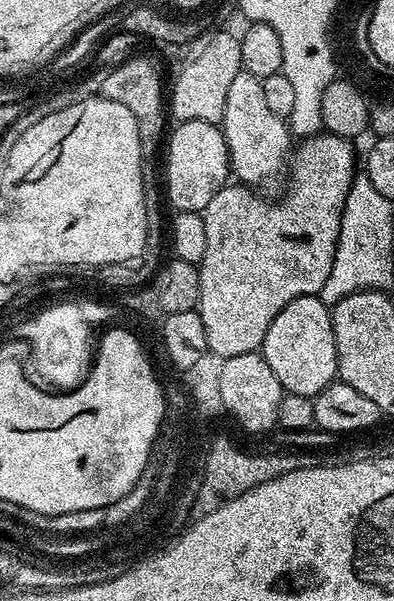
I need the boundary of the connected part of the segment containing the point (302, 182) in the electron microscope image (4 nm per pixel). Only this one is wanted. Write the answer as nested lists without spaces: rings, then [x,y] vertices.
[[[306,136],[298,144],[301,145],[298,148],[296,145],[291,152],[291,163],[287,168],[289,189],[281,204],[268,204],[263,197],[253,193],[256,191],[252,187],[229,182],[217,191],[211,202],[207,202],[201,213],[203,231],[207,233],[207,250],[197,270],[199,302],[195,310],[203,318],[209,352],[221,360],[258,351],[267,334],[267,326],[275,322],[275,314],[279,314],[287,302],[295,302],[295,298],[320,294],[331,274],[331,262],[335,262],[339,242],[343,202],[347,200],[347,190],[351,190],[351,182],[358,171],[359,156],[357,160],[353,153],[354,141],[344,140],[341,136]]]

